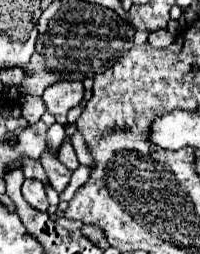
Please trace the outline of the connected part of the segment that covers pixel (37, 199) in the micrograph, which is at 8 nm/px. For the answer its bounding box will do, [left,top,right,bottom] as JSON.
[23,180,49,212]

